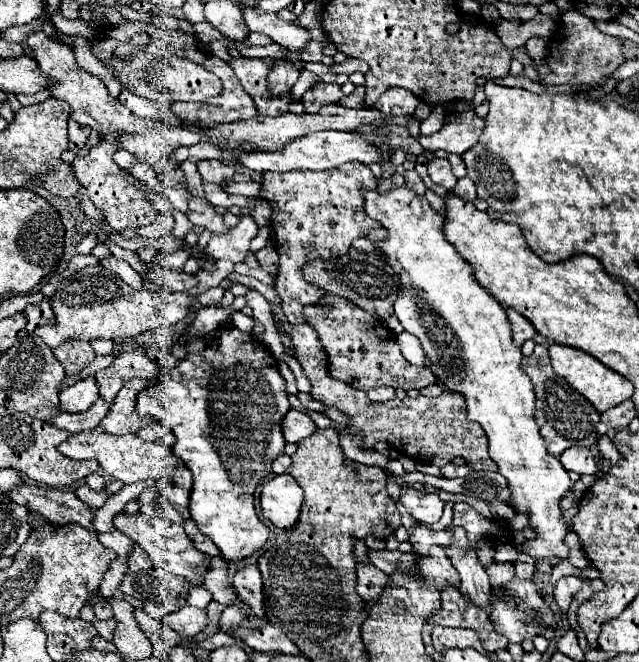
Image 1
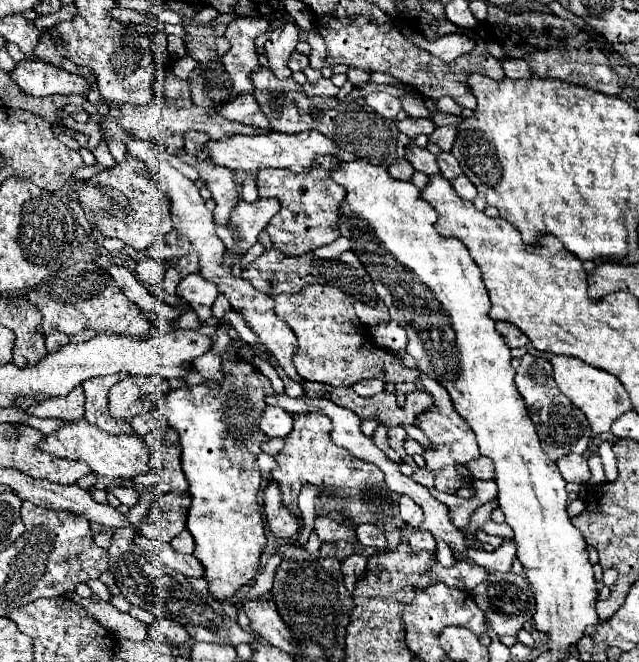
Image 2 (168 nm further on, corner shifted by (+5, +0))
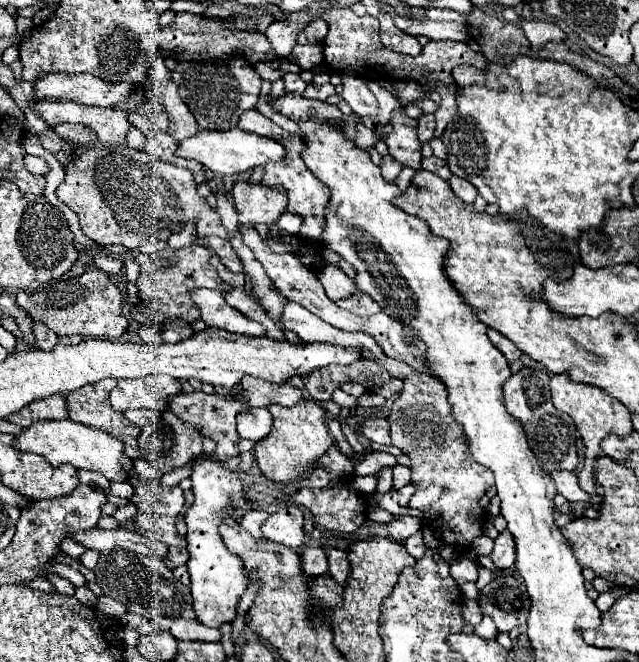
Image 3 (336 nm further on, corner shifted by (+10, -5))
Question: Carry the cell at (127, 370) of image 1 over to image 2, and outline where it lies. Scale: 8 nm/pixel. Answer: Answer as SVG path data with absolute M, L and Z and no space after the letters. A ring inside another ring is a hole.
M117 374L117 376L107 376L107 378L91 378L83 382L83 390L87 396L85 420L91 426L99 426L109 434L131 434L133 432L125 420L111 420L107 412L107 392L115 382L123 378L125 378L123 374Z

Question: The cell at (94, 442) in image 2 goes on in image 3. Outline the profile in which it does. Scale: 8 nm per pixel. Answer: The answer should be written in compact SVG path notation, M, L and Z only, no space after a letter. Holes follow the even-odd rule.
M70 419L64 421L34 421L30 427L26 427L22 433L16 435L14 445L18 451L30 451L36 455L42 455L52 467L58 465L72 465L76 469L88 469L88 471L100 471L110 481L128 481L128 471L132 469L132 459L124 455L122 441L106 435L104 431L90 427L90 425L78 425Z

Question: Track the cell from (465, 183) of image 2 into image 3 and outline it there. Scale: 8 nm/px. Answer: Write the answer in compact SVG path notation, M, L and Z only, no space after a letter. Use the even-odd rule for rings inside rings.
M452 175L452 177L448 179L448 183L450 183L452 191L454 191L454 193L464 201L464 203L474 203L478 191L476 191L476 187L474 187L470 181L464 181L464 179Z

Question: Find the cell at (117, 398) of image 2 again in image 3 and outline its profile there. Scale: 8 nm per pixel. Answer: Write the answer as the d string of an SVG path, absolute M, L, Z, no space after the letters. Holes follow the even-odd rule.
M146 375L140 379L124 379L110 391L110 403L116 411L128 409L158 409L164 411L174 395L182 391L182 383L178 379L170 379L170 375Z

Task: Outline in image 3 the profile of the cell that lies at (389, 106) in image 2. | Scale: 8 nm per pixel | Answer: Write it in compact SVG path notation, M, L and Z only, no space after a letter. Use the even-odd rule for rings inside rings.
M344 77L342 79L342 99L352 107L356 115L362 117L376 117L376 97L370 93L370 89L364 85L360 77Z

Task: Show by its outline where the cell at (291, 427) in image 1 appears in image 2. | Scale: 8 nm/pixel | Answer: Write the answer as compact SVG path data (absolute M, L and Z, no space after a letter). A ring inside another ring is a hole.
M267 406L259 422L259 430L265 432L269 438L285 438L293 430L293 414L287 414L283 408L277 406Z

